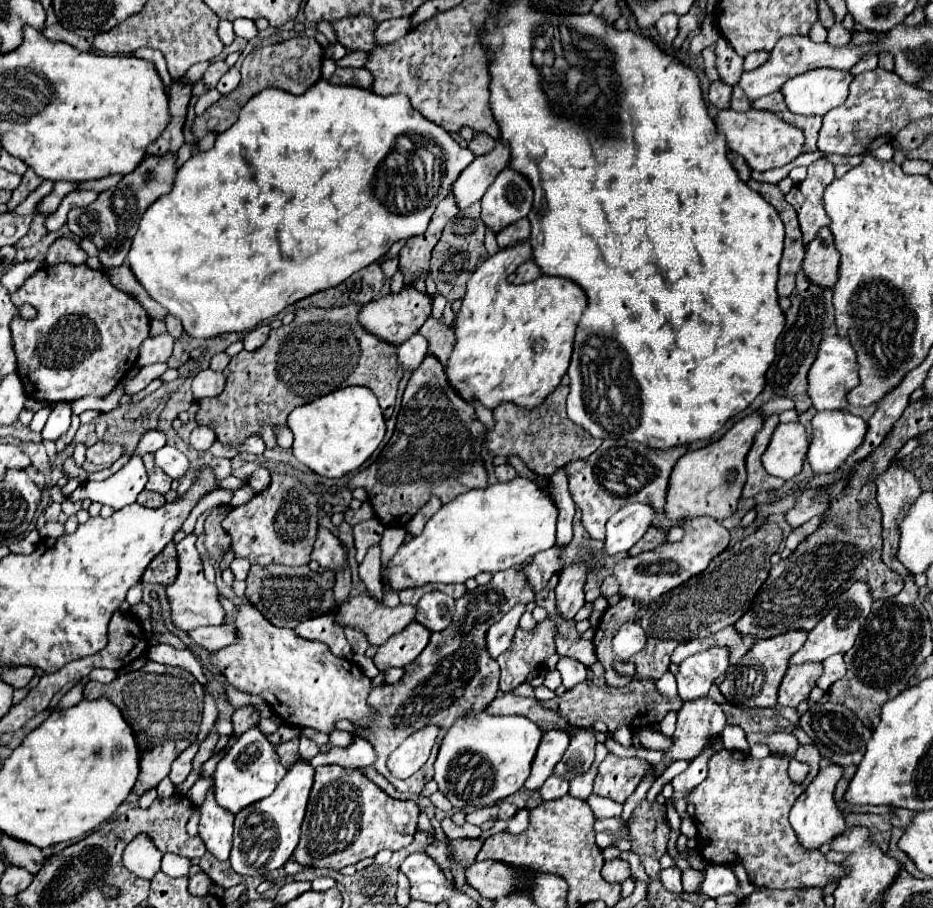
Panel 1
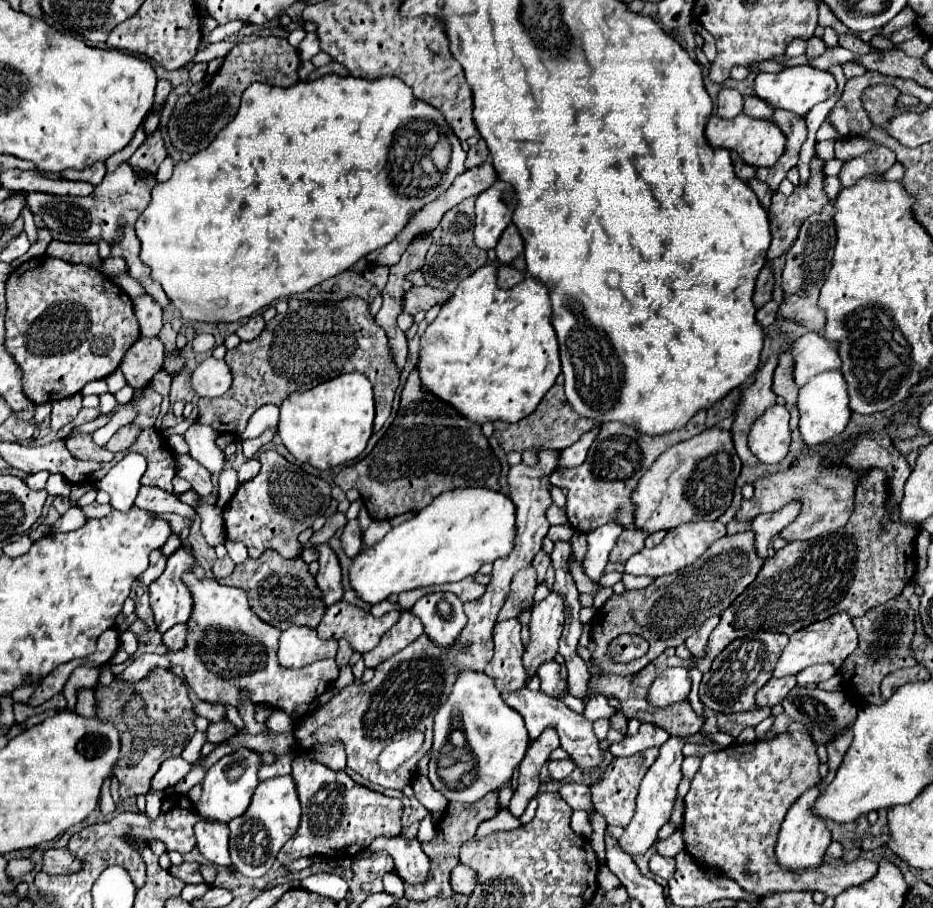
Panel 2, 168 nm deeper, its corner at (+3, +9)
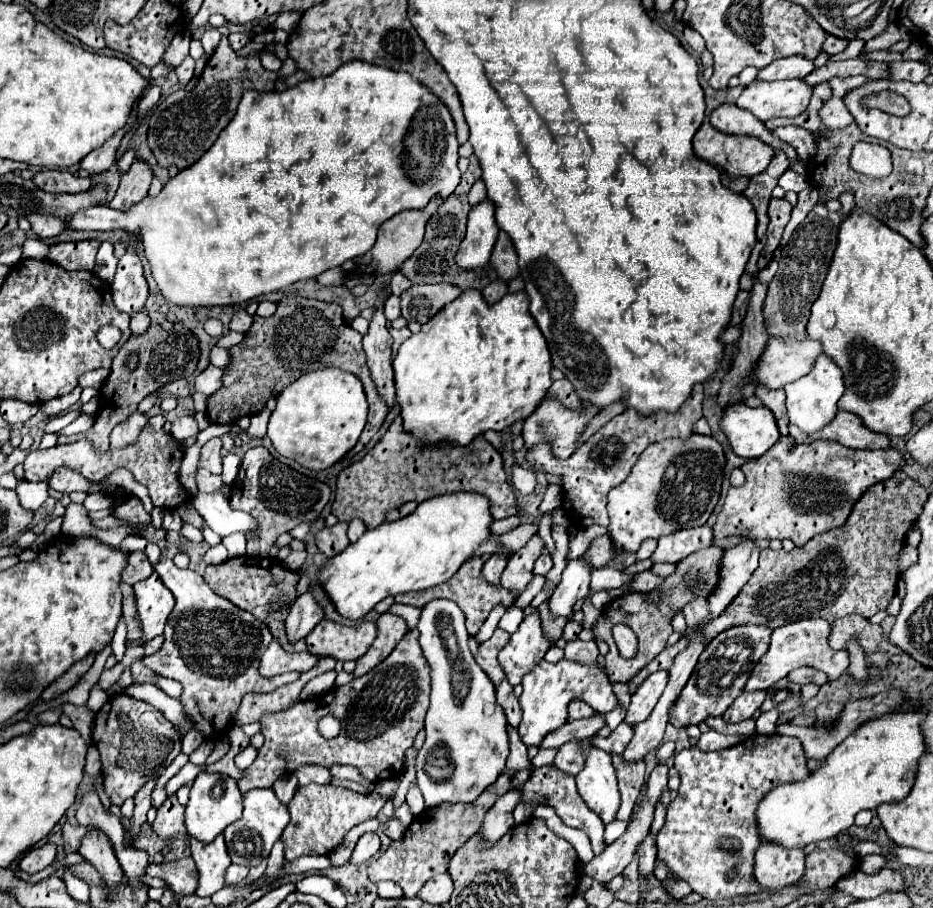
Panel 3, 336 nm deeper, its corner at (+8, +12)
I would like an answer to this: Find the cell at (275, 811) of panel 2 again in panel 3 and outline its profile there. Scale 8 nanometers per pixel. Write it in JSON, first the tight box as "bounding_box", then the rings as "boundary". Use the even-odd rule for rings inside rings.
{"bounding_box":[224,787,290,867],"boundary":[[[272,787],[270,789],[252,789],[252,791],[244,793],[242,819],[238,819],[236,823],[232,823],[224,829],[226,847],[228,847],[228,855],[230,855],[232,863],[244,865],[244,867],[254,867],[254,865],[262,863],[268,857],[272,845],[282,837],[282,831],[286,829],[288,821],[290,821],[288,807],[276,797]]]}

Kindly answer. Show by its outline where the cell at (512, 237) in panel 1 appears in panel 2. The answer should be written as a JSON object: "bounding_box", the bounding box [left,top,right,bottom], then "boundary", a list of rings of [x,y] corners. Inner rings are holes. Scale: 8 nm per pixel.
{"bounding_box":[495,224,523,266],"boundary":[[[509,224],[499,240],[499,244],[495,246],[495,254],[497,254],[497,260],[499,264],[505,264],[509,266],[519,254],[523,252],[523,240],[515,228],[515,224]]]}

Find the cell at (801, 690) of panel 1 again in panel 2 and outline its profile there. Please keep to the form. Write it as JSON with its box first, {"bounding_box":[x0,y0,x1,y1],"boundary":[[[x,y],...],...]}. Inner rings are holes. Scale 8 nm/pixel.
{"bounding_box":[755,676,795,706],"boundary":[[[795,676],[787,678],[771,678],[757,694],[755,694],[755,706],[775,706],[779,700],[783,700],[791,688],[795,688]]]}

